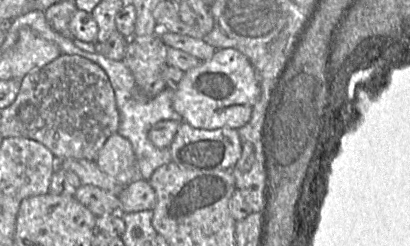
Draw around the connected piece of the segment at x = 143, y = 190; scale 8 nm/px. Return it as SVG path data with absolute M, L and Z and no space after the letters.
M137 180L125 186L118 199L119 211L123 215L154 209L156 194L148 181Z

